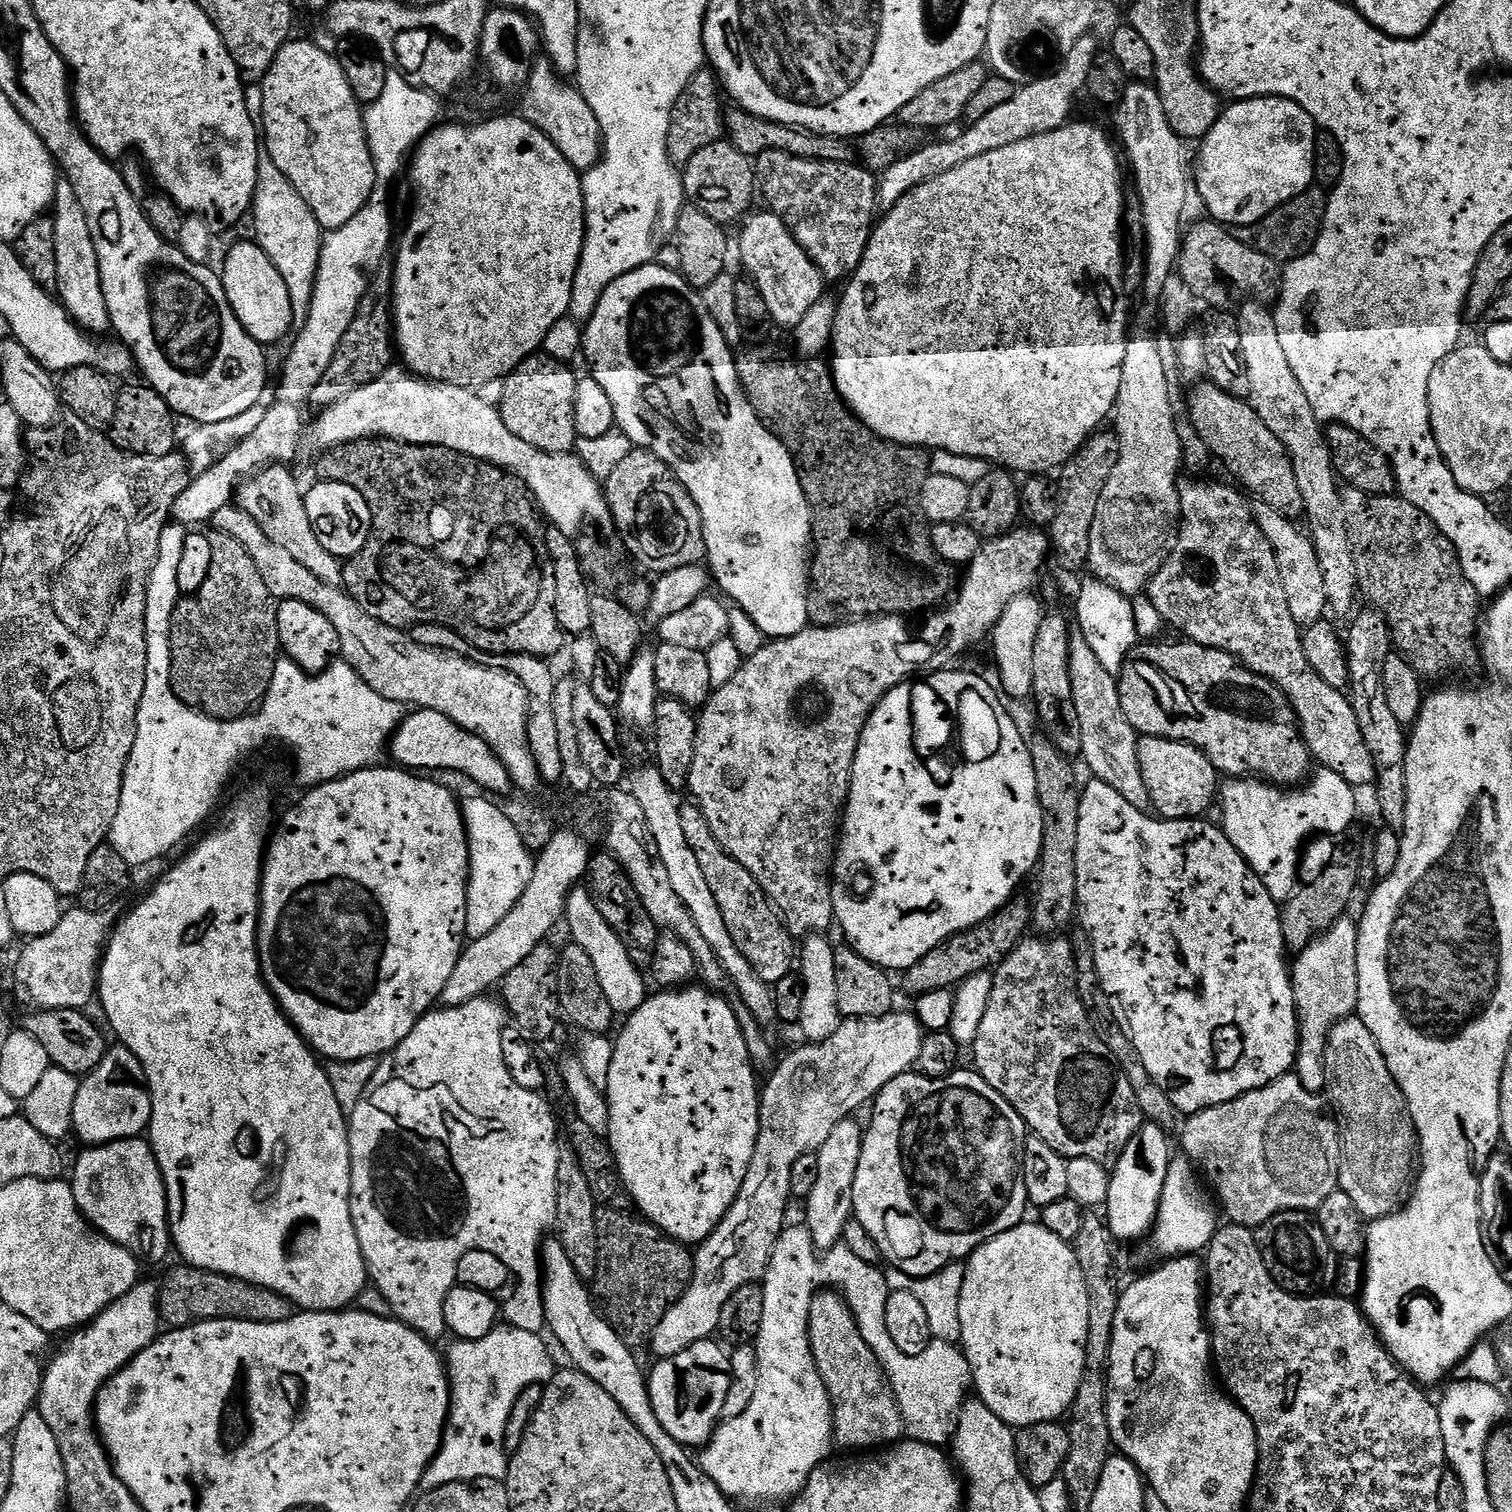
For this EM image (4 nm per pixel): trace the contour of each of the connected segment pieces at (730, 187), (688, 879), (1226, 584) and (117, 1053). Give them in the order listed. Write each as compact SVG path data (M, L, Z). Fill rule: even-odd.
M721 138L710 146L702 146L690 162L683 165L682 179L687 203L708 215L721 226L735 220L743 221L749 215L752 199L757 199L758 185L753 161L739 152L727 139Z
M655 766L642 769L633 778L630 791L634 798L638 798L638 806L642 806L642 811L646 813L646 826L650 826L650 831L654 833L658 858L662 858L662 866L666 866L666 875L670 877L674 891L677 892L678 898L682 898L686 910L690 910L690 918L694 918L698 931L701 932L702 938L706 938L710 950L714 950L727 981L736 987L736 992L740 995L739 1003L747 1008L762 1026L775 1025L777 1016L773 985L758 978L754 966L746 962L746 954L742 954L742 950L738 950L734 943L734 938L730 938L726 918L722 918L722 909L718 907L718 898L714 898L714 890L710 890L710 882L706 882L706 874L702 874L702 862L698 862L694 850L690 850L690 842L686 842L686 834L682 831L681 797L676 797L679 795L668 785L666 778L662 778L660 769Z
M1208 478L1188 479L1192 480L1179 485L1181 522L1178 535L1167 560L1152 575L1146 589L1146 597L1152 603L1153 610L1166 623L1173 624L1184 635L1181 637L1191 643L1228 652L1254 674L1277 684L1292 703L1292 709L1300 721L1300 733L1319 767L1342 774L1342 778L1346 778L1346 782L1357 790L1363 790L1367 784L1368 787L1375 785L1374 758L1370 758L1370 749L1366 746L1366 738L1362 738L1358 718L1354 718L1351 699L1341 689L1322 682L1310 662L1306 662L1302 628L1294 622L1294 614L1290 614L1290 606L1286 603L1282 574L1278 574L1278 558L1254 518L1249 497L1231 483L1211 484L1204 480Z
M112 1046L102 1062L87 1076L80 1080L78 1098L74 1098L74 1114L72 1115L72 1132L81 1140L81 1145L95 1146L109 1144L115 1140L131 1140L139 1137L152 1121L152 1096L144 1078L144 1065L136 1055L123 1046Z

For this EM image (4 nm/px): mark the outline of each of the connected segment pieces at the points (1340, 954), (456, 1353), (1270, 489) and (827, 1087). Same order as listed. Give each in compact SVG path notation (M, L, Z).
M1342 918L1334 922L1322 935L1314 938L1310 946L1303 948L1290 964L1296 1013L1300 1019L1300 1045L1296 1055L1294 1074L1302 1082L1302 1086L1306 1086L1308 1092L1317 1094L1323 1093L1328 1087L1324 1055L1326 1054L1326 1042L1330 1038L1330 1030L1339 1020L1353 1015L1358 1006L1358 934L1360 930L1355 919L1348 919Z
M497 1326L486 1338L477 1340L456 1340L453 1348L446 1352L448 1385L452 1388L452 1409L448 1411L448 1424L444 1427L444 1441L440 1443L439 1454L422 1474L419 1491L434 1490L443 1484L453 1484L463 1480L499 1480L508 1474L509 1453L504 1453L504 1435L508 1432L508 1419L520 1400L520 1395L531 1384L543 1386L552 1379L552 1356L544 1345L543 1335L530 1330L518 1330L514 1326Z
M1211 382L1200 383L1204 384L1187 393L1188 416L1194 422L1198 434L1202 434L1202 442L1206 442L1209 452L1217 461L1224 463L1225 470L1233 476L1231 479L1256 500L1274 506L1274 510L1283 512L1289 518L1303 517L1305 511L1302 490L1298 490L1294 466L1290 462L1286 446L1282 446L1278 438L1274 438L1270 426L1266 426L1266 422L1258 418L1247 399L1226 394L1226 390Z
M893 1010L878 1018L861 1020L844 1018L841 1019L838 1030L830 1034L830 1038L820 1044L801 1043L801 1048L794 1049L765 1084L763 1081L760 1088L760 1129L758 1142L754 1146L754 1158L750 1158L750 1170L746 1170L746 1178L720 1225L695 1249L690 1286L682 1294L682 1298L678 1298L678 1302L674 1302L670 1310L666 1310L662 1322L658 1322L658 1326L652 1331L650 1347L657 1352L657 1357L682 1354L682 1350L694 1346L700 1340L709 1339L716 1332L722 1306L730 1302L730 1294L734 1294L734 1290L742 1290L742 1286L747 1284L763 1281L770 1254L786 1227L784 1215L788 1212L788 1200L793 1199L790 1169L794 1162L798 1162L798 1158L819 1152L822 1142L830 1138L838 1122L856 1114L864 1103L867 1105L875 1101L878 1093L888 1083L909 1071L916 1063L925 1035L925 1029L921 1028L919 1020L911 1011Z

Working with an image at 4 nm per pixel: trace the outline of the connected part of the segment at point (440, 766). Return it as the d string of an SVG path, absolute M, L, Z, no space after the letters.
M418 708L409 711L403 722L396 727L396 733L390 741L390 756L393 756L395 763L405 770L411 770L417 774L440 774L436 772L461 772L468 780L473 780L485 793L488 792L508 792L513 791L514 785L506 766L490 750L481 736L475 736L472 732L467 732L462 726L455 724L446 714L438 714L438 710L426 710Z

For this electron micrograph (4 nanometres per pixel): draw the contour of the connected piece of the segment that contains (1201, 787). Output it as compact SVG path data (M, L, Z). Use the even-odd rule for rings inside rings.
M1140 736L1136 745L1138 766L1142 766L1142 782L1146 782L1146 790L1150 790L1152 808L1165 820L1194 820L1203 817L1204 811L1214 804L1218 796L1218 773L1215 766L1206 758L1206 754L1192 744L1157 736Z

